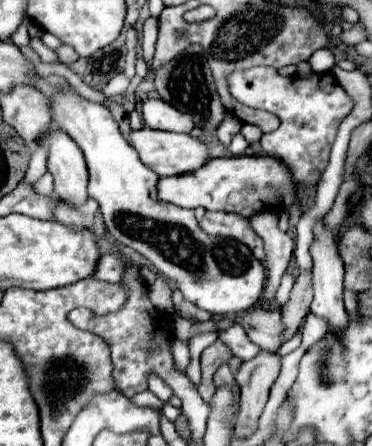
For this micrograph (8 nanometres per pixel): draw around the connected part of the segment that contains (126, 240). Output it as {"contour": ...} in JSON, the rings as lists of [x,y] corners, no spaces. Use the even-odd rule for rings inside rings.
{"contour":[[[68,88],[52,96],[52,118],[84,152],[90,172],[88,196],[100,204],[106,230],[114,240],[148,258],[158,274],[172,280],[186,300],[210,314],[240,314],[258,302],[266,284],[262,262],[254,258],[246,244],[206,234],[198,226],[194,210],[160,202],[156,198],[158,176],[128,146],[106,106],[84,100]],[[188,264],[200,264],[200,268],[194,270]]]}

